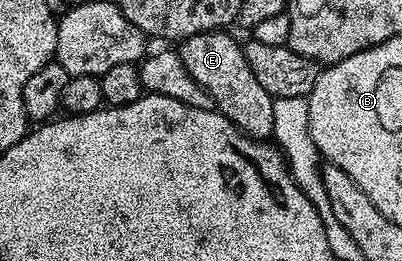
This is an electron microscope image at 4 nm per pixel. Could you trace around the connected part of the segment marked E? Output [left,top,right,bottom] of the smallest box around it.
[177,29,273,140]

